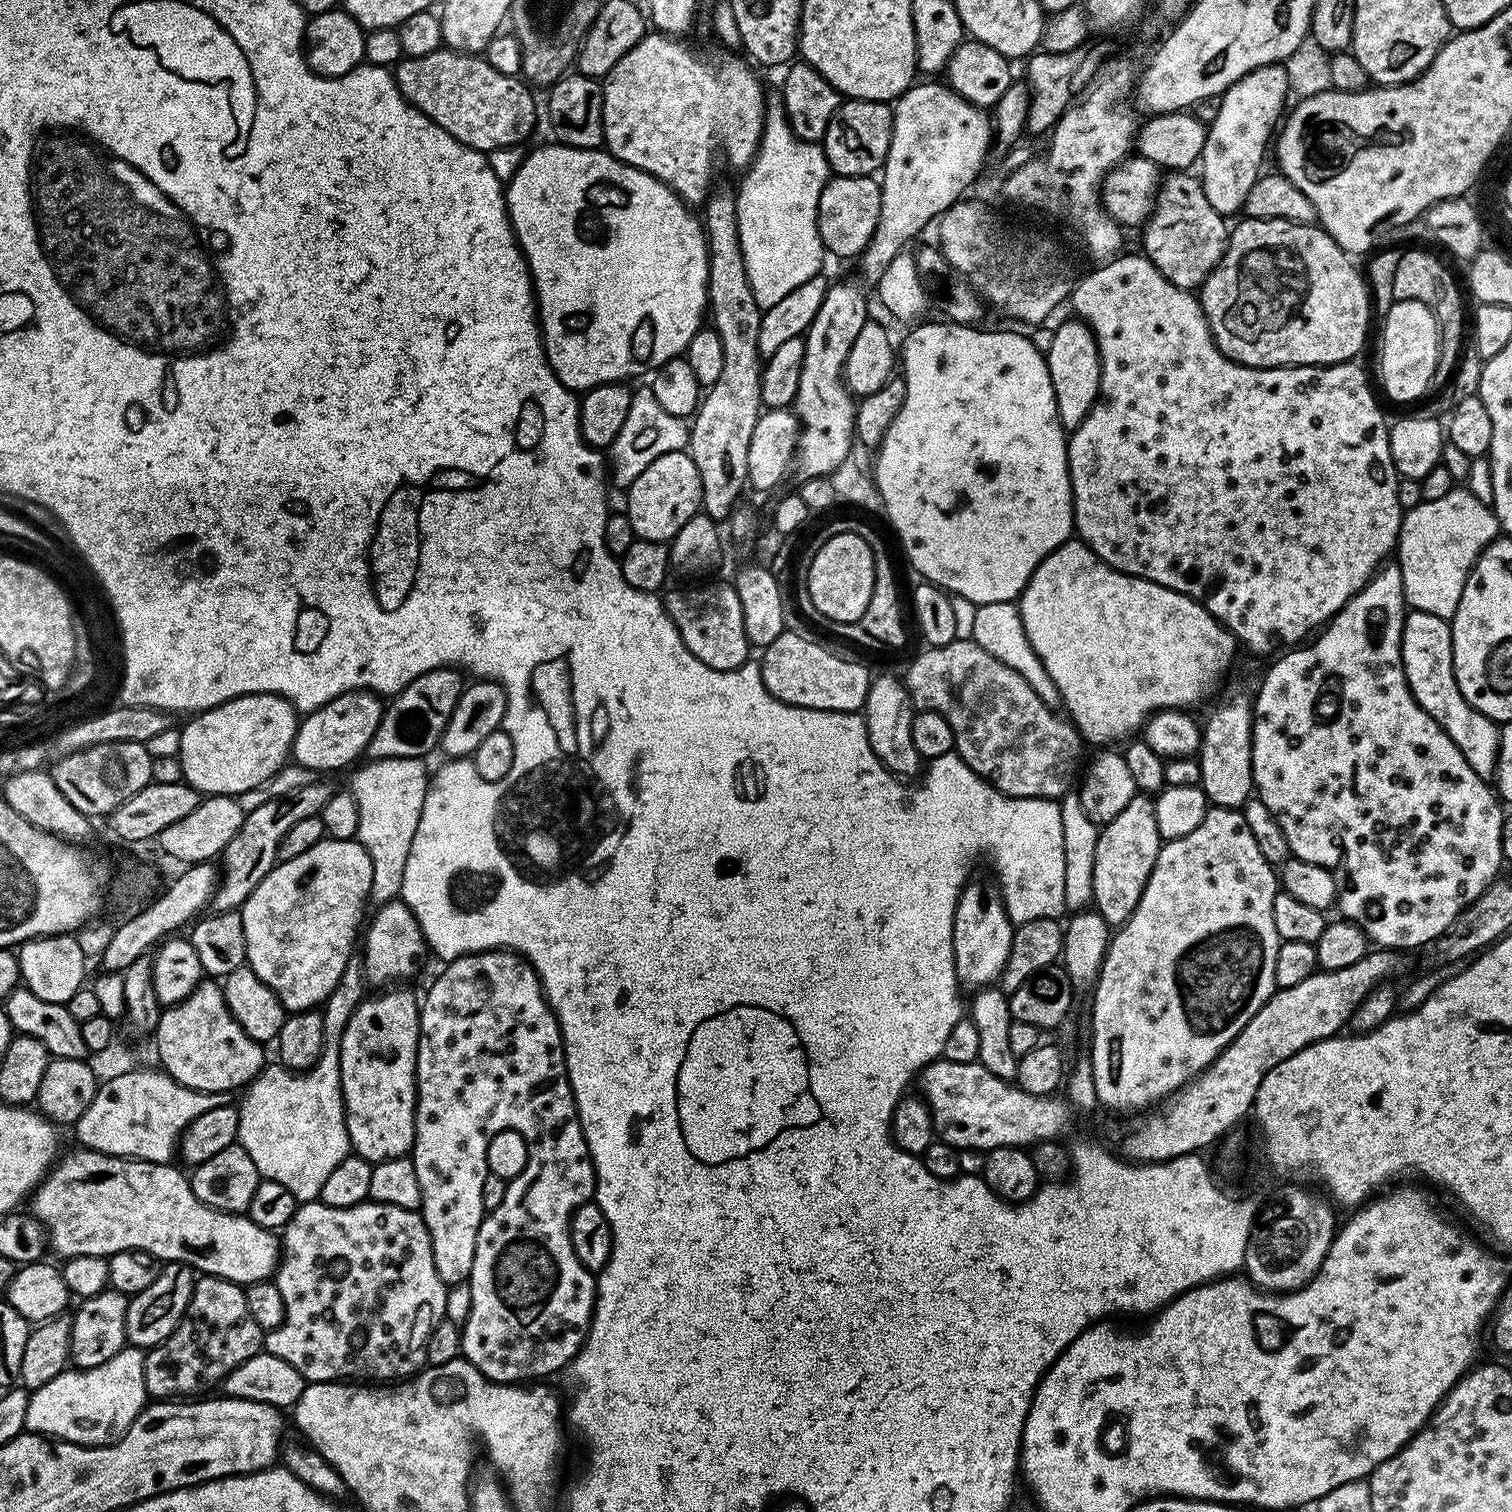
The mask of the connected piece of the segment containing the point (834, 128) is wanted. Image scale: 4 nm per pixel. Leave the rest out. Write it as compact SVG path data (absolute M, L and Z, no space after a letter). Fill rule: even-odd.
M845 99L830 118L822 141L829 169L837 176L872 176L879 173L890 150L893 105L882 100Z

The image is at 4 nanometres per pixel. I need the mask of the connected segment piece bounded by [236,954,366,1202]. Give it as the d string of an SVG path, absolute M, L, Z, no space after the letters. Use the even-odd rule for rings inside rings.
M354 954L346 962L346 970L342 970L342 978L338 978L338 986L334 986L334 990L328 995L328 999L322 1005L324 1014L324 1049L318 1058L318 1062L313 1068L307 1070L293 1070L284 1067L279 1062L269 1063L261 1068L256 1079L247 1085L246 1091L243 1093L244 1101L239 1101L238 1107L240 1117L238 1118L238 1134L236 1135L240 1147L246 1150L246 1154L250 1154L250 1158L254 1162L254 1166L259 1170L261 1177L265 1180L273 1180L282 1186L286 1186L286 1190L290 1190L290 1194L294 1194L294 1198L298 1202L312 1202L319 1197L322 1185L326 1182L326 1178L330 1178L331 1172L338 1166L338 1162L342 1162L350 1154L350 1145L348 1143L348 1127L344 1121L344 1092L340 1088L340 1043L342 1042L342 1034L346 1030L346 1026L350 1022L350 1018L354 1014L354 1010L360 1005L361 1000L365 999L366 981L364 978L364 962L359 955Z

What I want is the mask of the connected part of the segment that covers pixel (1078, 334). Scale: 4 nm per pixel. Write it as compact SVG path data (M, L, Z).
M1079 318L1064 320L1052 332L1052 341L1046 347L1046 359L1050 370L1050 382L1054 386L1054 402L1058 406L1058 418L1065 429L1077 428L1090 414L1100 394L1100 351L1096 345L1096 336L1092 327Z

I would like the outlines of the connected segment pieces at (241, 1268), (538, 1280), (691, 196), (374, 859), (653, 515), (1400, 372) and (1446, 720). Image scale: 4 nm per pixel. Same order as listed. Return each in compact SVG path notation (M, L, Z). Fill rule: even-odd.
M83 1146L77 1147L77 1152L68 1152L59 1157L56 1163L48 1169L47 1176L40 1181L36 1191L30 1197L31 1215L39 1220L48 1237L51 1251L56 1251L60 1258L77 1256L78 1254L94 1254L95 1256L111 1257L119 1252L149 1252L160 1262L175 1262L178 1264L189 1264L197 1273L206 1276L217 1276L223 1280L229 1280L231 1284L247 1286L257 1284L260 1280L269 1279L275 1273L279 1263L282 1251L281 1241L277 1233L271 1228L258 1226L254 1221L249 1220L247 1215L237 1214L235 1212L220 1212L217 1208L210 1208L203 1204L199 1198L192 1193L192 1181L187 1175L183 1176L178 1169L172 1168L171 1163L155 1164L145 1160L133 1160L122 1156L107 1156L101 1152L93 1152L91 1148Z
M507 950L491 952L472 952L449 960L443 965L440 977L432 984L428 997L423 997L420 1004L420 1045L416 1048L416 1137L410 1153L414 1170L418 1170L418 1186L422 1186L422 1202L419 1211L424 1217L430 1242L434 1250L434 1266L446 1285L462 1284L468 1280L471 1286L471 1312L461 1331L461 1353L488 1380L496 1383L521 1383L528 1378L548 1376L560 1369L565 1369L580 1352L592 1324L592 1311L596 1309L595 1275L582 1266L574 1253L568 1227L572 1214L578 1206L589 1203L596 1195L596 1171L592 1158L588 1155L586 1138L576 1113L576 1100L572 1096L572 1084L568 1080L568 1071L564 1065L564 1039L560 1033L560 1024L552 1013L552 1007L544 999L544 990L540 986L538 974L523 956ZM499 1132L517 1132L528 1147L528 1158L522 1174L516 1175L507 1183L506 1194L502 1203L492 1212L485 1213L482 1202L482 1182L489 1176L486 1150Z
M645 34L629 52L627 52L618 63L610 69L606 79L603 81L604 109L602 110L602 122L604 123L604 142L607 151L615 156L621 164L629 164L643 172L649 172L654 178L658 178L662 183L674 189L680 195L681 200L689 206L703 205L708 199L712 180L712 163L716 160L716 151L720 144L724 147L724 152L728 155L728 160L739 170L747 169L752 163L756 152L760 148L760 135L764 133L764 110L766 107L766 91L760 85L760 80L756 77L757 69L753 67L747 59L739 60L736 56L724 56L717 62L716 68L708 60L703 60L696 52L691 52L684 45L685 41L680 38L673 38L663 34Z
M391 756L385 760L369 759L352 776L350 791L356 799L358 808L358 828L355 839L370 854L372 867L372 895L371 899L377 905L385 904L388 900L397 899L402 890L402 882L406 874L406 858L410 858L410 842L414 842L414 833L418 830L418 818L422 818L422 802L426 802L428 785L430 783L430 769L420 758L406 758L405 756Z
M687 451L662 454L662 458L654 458L654 462L634 478L626 496L626 515L630 518L630 526L634 526L634 534L641 540L653 540L659 544L671 542L678 530L701 511L702 482L698 466L694 466Z
M1398 300L1389 305L1380 328L1380 384L1394 403L1408 404L1432 388L1434 370L1440 361L1440 329L1436 327L1434 314L1422 302Z
M1415 610L1404 617L1402 634L1402 662L1408 688L1414 694L1418 706L1438 722L1441 730L1462 750L1462 758L1470 762L1474 774L1491 781L1496 775L1500 730L1497 721L1480 712L1464 697L1460 689L1457 669L1452 666L1452 625L1434 614Z

